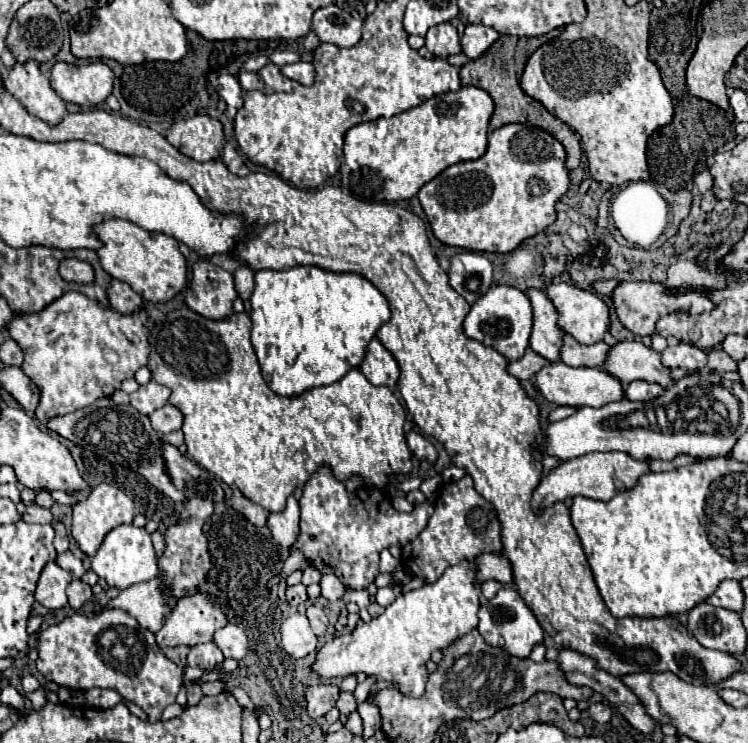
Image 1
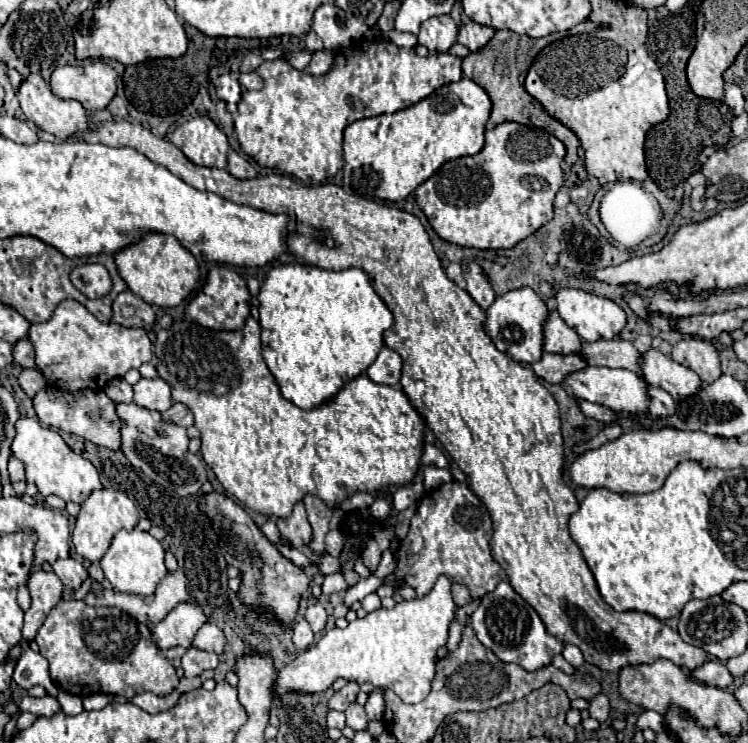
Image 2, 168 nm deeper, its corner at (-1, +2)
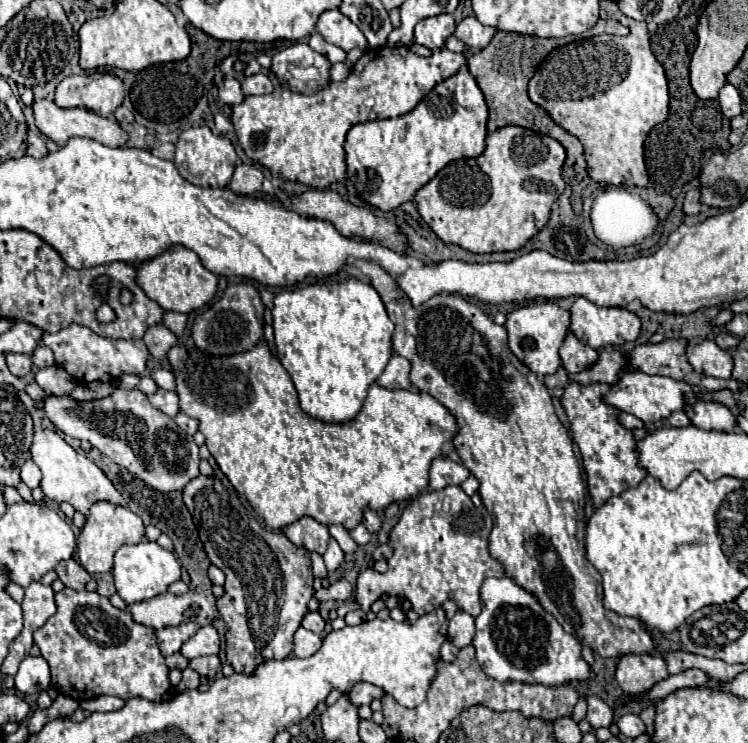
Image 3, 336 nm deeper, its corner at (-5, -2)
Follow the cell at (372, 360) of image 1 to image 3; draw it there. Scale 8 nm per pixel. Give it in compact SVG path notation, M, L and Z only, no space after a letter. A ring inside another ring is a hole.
M392 354L388 366L384 368L384 372L380 374L380 378L376 380L378 386L382 388L410 388L410 362L398 354Z

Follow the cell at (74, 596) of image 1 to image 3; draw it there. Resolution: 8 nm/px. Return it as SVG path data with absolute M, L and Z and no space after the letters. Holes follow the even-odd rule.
M72 558L60 562L56 572L58 572L58 578L72 590L84 590L86 582L90 580L90 574Z

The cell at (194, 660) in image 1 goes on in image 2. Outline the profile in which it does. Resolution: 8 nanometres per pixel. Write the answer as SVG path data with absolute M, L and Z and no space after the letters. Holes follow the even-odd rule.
M188 648L188 652L182 656L182 668L186 678L200 676L208 668L218 666L218 656L214 652L200 652L198 648Z

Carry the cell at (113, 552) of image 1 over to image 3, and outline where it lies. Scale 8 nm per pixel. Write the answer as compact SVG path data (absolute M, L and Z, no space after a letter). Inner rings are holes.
M142 540L140 544L124 544L116 550L112 574L114 574L116 592L120 594L120 598L126 604L134 604L134 602L142 602L166 592L166 588L172 582L180 580L180 564L176 562L172 552L164 550L156 542Z

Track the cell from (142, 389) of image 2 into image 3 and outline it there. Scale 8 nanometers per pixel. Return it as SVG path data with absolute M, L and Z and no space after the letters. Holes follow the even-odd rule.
M158 388L154 394L150 394L150 396L148 396L148 400L150 400L150 404L152 404L154 408L162 410L164 414L168 414L168 416L172 416L172 418L180 412L176 392L170 392L170 390Z

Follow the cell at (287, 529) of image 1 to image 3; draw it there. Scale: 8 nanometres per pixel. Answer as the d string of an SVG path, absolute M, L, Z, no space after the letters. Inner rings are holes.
M302 516L298 522L286 526L284 534L288 536L292 544L302 546L308 552L318 552L318 554L326 552L326 546L330 540L328 528L310 516Z

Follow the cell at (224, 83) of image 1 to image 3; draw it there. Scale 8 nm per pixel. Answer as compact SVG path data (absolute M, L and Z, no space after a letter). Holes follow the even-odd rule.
M224 78L222 88L220 88L220 100L224 104L230 104L230 106L240 104L244 100L244 94L240 90L240 82L234 78Z

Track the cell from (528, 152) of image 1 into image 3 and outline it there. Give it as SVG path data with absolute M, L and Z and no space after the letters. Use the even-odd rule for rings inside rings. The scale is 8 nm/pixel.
M504 126L494 134L488 134L486 150L478 158L456 160L442 168L426 186L416 192L414 202L418 204L418 212L424 222L446 244L456 244L478 254L518 250L546 226L550 218L550 206L564 192L564 160L566 152L558 140L520 126Z

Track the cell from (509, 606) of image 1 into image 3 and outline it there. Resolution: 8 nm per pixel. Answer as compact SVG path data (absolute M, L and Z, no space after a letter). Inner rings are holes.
M508 576L484 580L480 600L482 612L476 616L476 636L472 646L488 676L544 686L560 686L564 682L588 680L594 676L590 666L580 658L580 640L566 634L538 600Z

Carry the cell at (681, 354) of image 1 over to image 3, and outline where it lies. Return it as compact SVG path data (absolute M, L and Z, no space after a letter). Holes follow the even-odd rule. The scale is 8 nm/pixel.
M712 340L690 342L686 348L686 358L698 376L730 378L732 374L732 356L718 348Z

